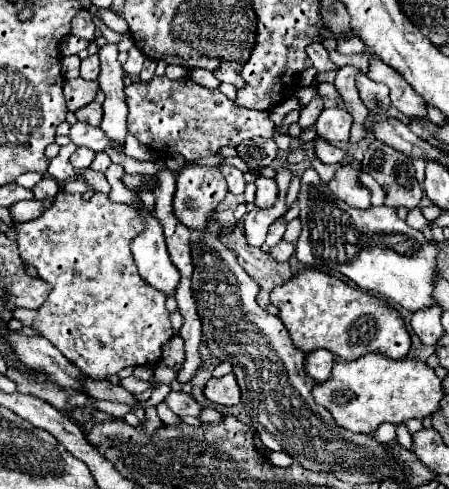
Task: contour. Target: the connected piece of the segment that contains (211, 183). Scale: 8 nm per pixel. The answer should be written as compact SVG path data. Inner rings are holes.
M192 165L184 171L180 171L178 179L176 179L176 193L174 193L174 215L180 223L184 223L188 229L202 233L210 215L214 213L214 209L224 201L224 197L228 195L228 187L226 187L226 179L224 175L218 171L218 167L202 167L202 165Z

